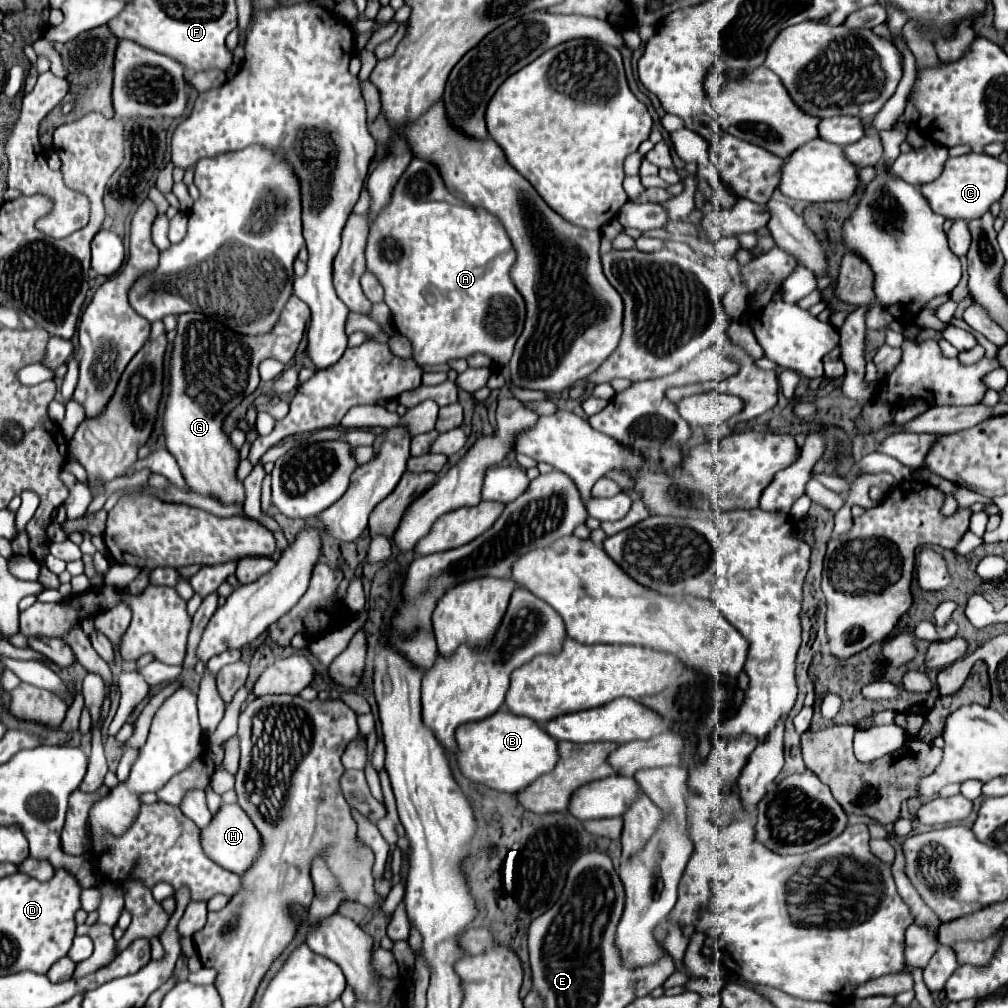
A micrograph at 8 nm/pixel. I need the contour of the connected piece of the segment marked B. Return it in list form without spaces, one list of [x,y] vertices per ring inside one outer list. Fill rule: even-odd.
[[[499,709],[485,721],[461,725],[461,729],[457,729],[457,745],[461,745],[461,757],[457,757],[457,763],[463,775],[505,793],[521,793],[535,783],[537,777],[551,773],[559,761],[557,741],[533,719],[513,715],[507,709]]]

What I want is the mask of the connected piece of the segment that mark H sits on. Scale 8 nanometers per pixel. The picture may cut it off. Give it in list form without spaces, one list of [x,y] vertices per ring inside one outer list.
[[[223,805],[219,813],[213,817],[213,821],[201,829],[201,845],[205,853],[227,871],[233,871],[237,875],[245,875],[257,861],[257,857],[263,851],[263,837],[259,829],[253,825],[249,815],[239,805]]]

